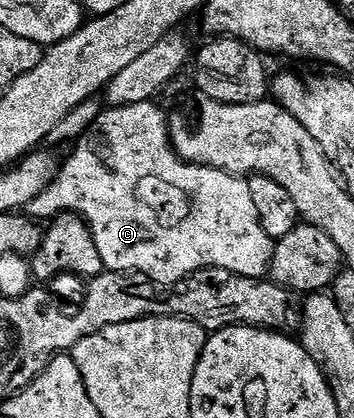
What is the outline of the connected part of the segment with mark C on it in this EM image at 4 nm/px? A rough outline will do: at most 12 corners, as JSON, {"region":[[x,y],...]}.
{"region":[[151,100],[105,108],[36,219],[109,273],[264,277],[243,176],[182,161]]}

